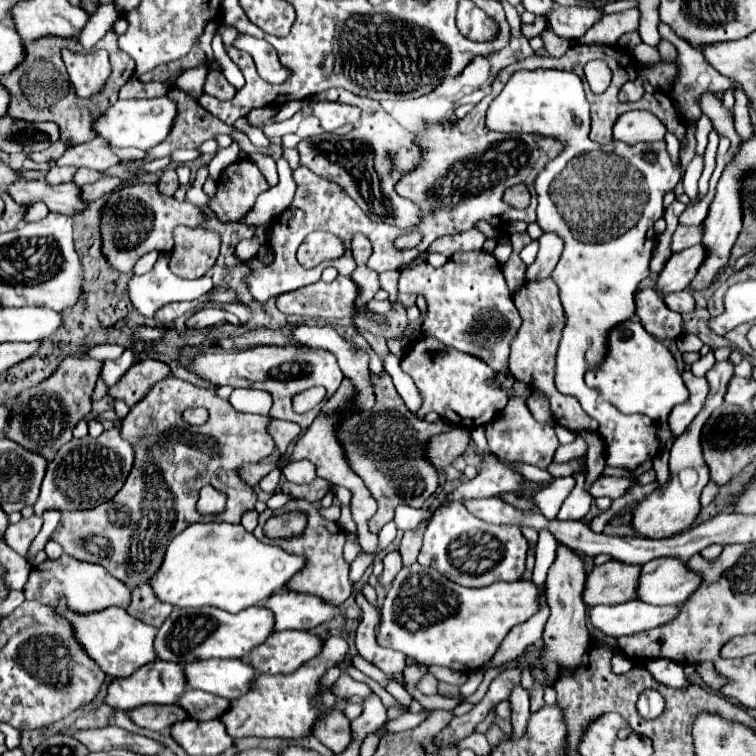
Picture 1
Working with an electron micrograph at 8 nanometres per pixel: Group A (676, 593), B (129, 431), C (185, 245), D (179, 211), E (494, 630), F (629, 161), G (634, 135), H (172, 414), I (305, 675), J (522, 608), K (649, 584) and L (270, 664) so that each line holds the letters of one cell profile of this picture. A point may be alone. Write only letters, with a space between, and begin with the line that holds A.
A K
B H
C
D
E J
F
G
I
L

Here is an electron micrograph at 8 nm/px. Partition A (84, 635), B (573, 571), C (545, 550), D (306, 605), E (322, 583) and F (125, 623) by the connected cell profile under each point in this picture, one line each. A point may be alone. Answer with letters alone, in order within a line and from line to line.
A F
B
C
D
E

